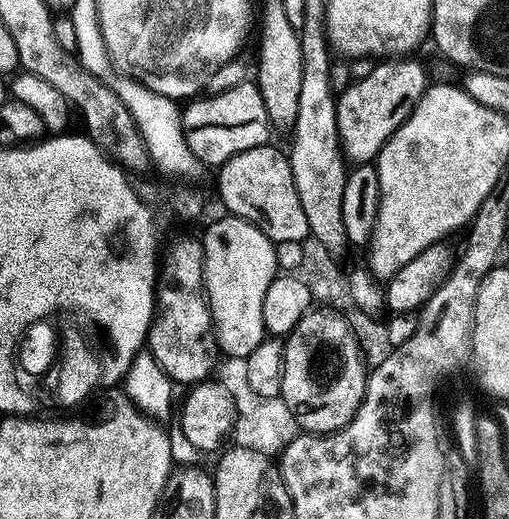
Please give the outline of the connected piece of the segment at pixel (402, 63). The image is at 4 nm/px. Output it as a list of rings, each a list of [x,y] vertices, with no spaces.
[[[400,55],[395,59],[384,59],[379,65],[373,64],[372,77],[364,81],[357,76],[346,88],[336,97],[336,132],[340,138],[343,152],[349,158],[352,157],[356,163],[368,163],[376,159],[381,147],[386,144],[391,135],[412,113],[412,109],[419,102],[424,94],[430,79],[424,74],[424,69],[416,61],[411,61],[412,57]]]

